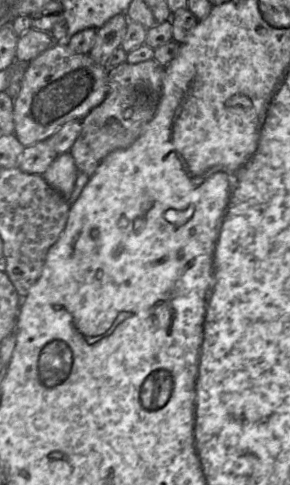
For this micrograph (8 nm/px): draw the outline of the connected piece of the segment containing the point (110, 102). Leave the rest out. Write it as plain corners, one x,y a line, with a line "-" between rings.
155,59
139,63
124,62
108,68
108,93
101,104
82,120
81,131
69,150
78,172
89,178
113,151
131,146
154,117
163,89
165,67

